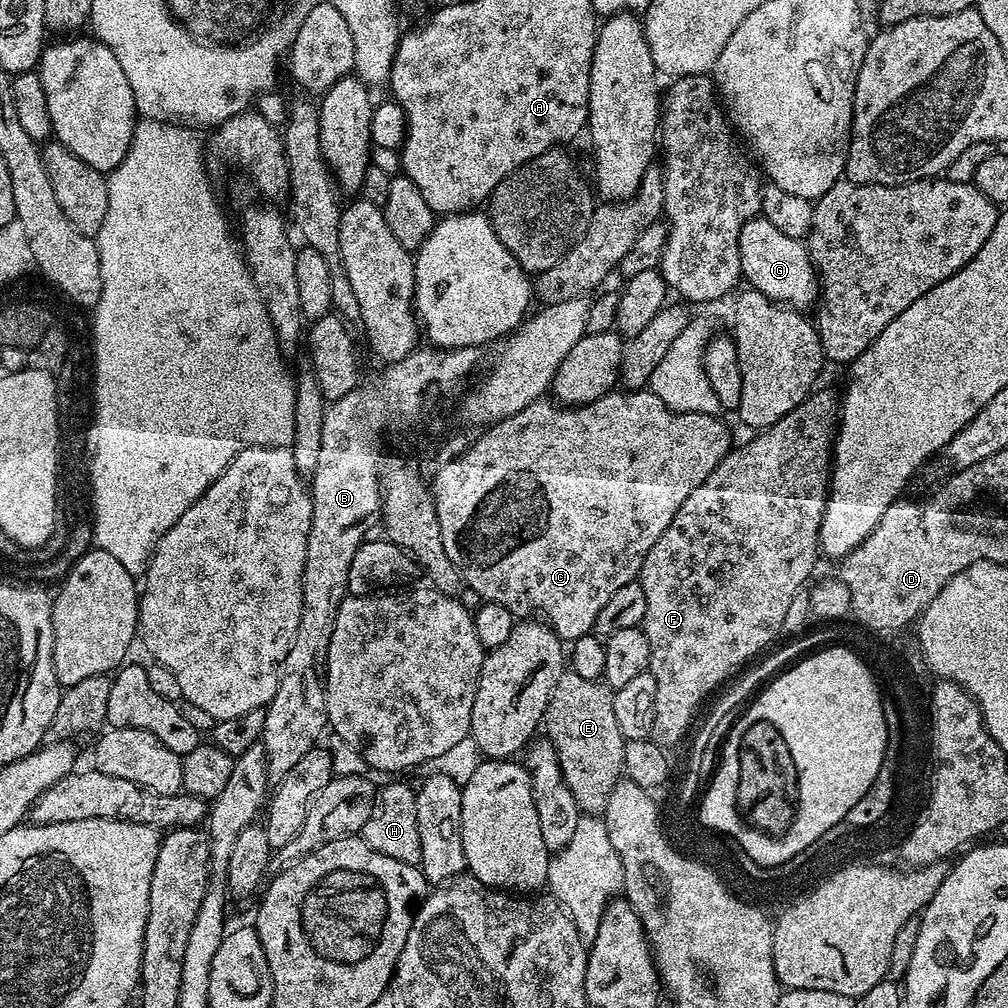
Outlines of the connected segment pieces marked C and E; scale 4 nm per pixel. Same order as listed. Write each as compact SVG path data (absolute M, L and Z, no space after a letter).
M613 390L602 399L584 404L581 408L561 406L548 398L530 402L526 410L518 410L518 414L510 414L510 418L487 425L481 431L484 433L477 440L475 437L461 456L455 456L450 462L437 467L436 477L430 480L430 491L436 503L446 558L450 558L450 562L459 568L463 583L467 587L469 584L481 596L481 601L506 606L506 610L510 610L517 618L528 618L535 613L553 628L556 637L562 642L589 635L595 629L598 610L602 610L602 606L606 606L606 602L610 602L612 595L622 590L622 586L633 583L639 577L642 562L646 562L646 554L650 554L650 546L654 546L654 542L666 534L666 526L674 522L678 506L682 506L682 502L686 502L686 498L698 490L698 486L713 472L718 462L731 451L734 441L720 419L717 415L701 412L675 412L666 407L662 398L658 398L658 394L651 390Z
M565 670L558 682L554 682L550 702L544 711L543 731L548 731L545 733L558 754L562 778L584 814L603 813L624 771L625 738L614 718L612 693L613 689L600 680L578 678L578 674Z

